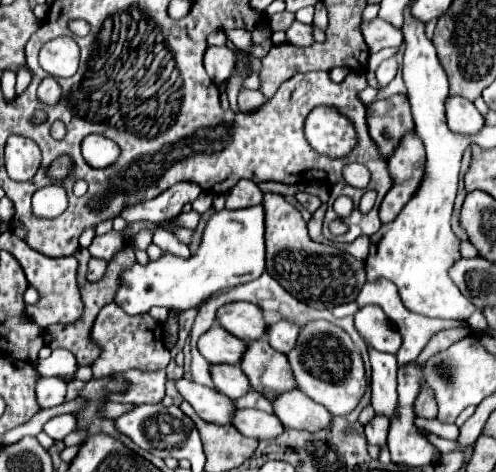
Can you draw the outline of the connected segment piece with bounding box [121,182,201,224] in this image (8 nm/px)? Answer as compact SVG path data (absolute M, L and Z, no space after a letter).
M181 182L171 186L169 190L165 190L163 194L159 194L157 198L149 200L149 202L139 202L137 206L129 206L121 212L121 218L131 224L131 222L139 222L139 220L147 220L147 222L163 222L163 220L171 220L175 216L181 214L181 208L189 202L193 202L199 196L201 188L191 184L191 182Z

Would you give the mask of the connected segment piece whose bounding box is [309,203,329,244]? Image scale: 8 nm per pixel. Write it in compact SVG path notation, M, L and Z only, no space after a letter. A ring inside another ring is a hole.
M322 203L321 208L319 208L319 210L311 216L311 220L309 220L309 236L311 236L315 242L324 244L329 243L322 234L323 216L325 216L327 207L326 203Z

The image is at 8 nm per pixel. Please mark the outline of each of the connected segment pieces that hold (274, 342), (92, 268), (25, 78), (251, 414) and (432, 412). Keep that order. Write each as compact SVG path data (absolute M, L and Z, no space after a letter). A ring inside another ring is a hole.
M279 320L277 324L271 324L265 334L267 334L269 344L271 344L275 350L287 354L287 352L295 346L299 328L293 326L293 324L289 324L289 322L285 322L285 320Z
M91 258L89 260L89 268L87 268L87 280L91 280L91 282L101 280L101 276L105 274L105 268L107 268L107 262L105 260Z
M21 66L21 68L17 70L17 86L15 86L17 94L21 94L21 92L29 86L29 82L31 82L31 72L29 72L27 66Z
M237 408L233 412L231 426L235 426L241 434L257 438L257 440L277 438L285 430L275 414L265 414L253 408Z
M423 386L417 400L415 400L415 416L419 418L427 418L427 420L435 420L437 418L437 402L435 402L435 394L431 388Z

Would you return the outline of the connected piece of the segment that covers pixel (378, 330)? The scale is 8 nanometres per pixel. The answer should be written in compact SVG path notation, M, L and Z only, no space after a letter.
M367 304L357 310L355 326L365 342L379 352L397 354L401 348L401 334L389 326L389 318L375 304Z

